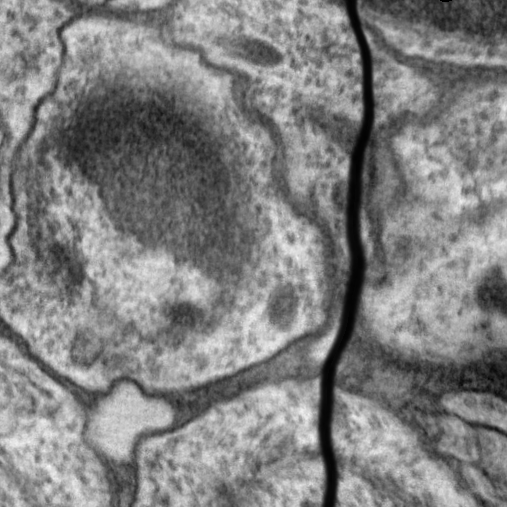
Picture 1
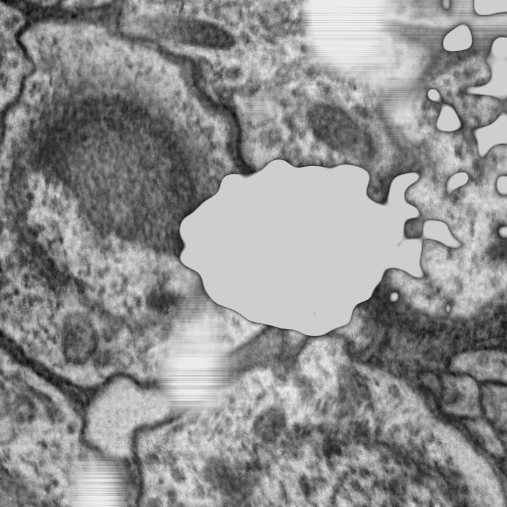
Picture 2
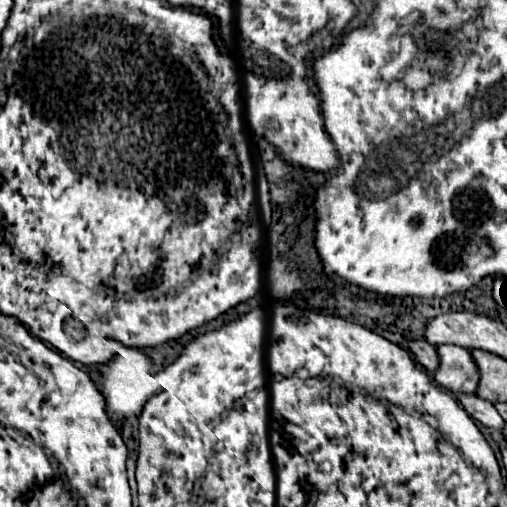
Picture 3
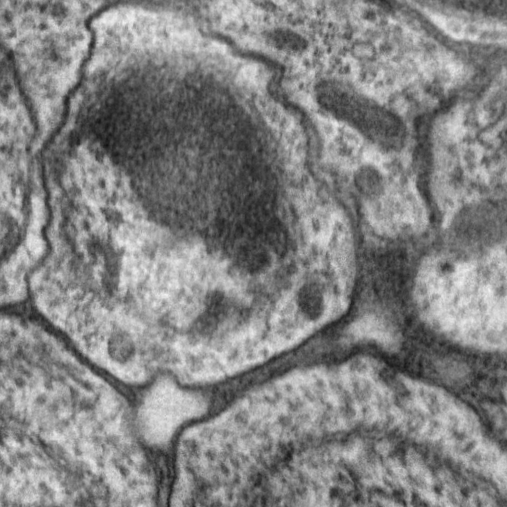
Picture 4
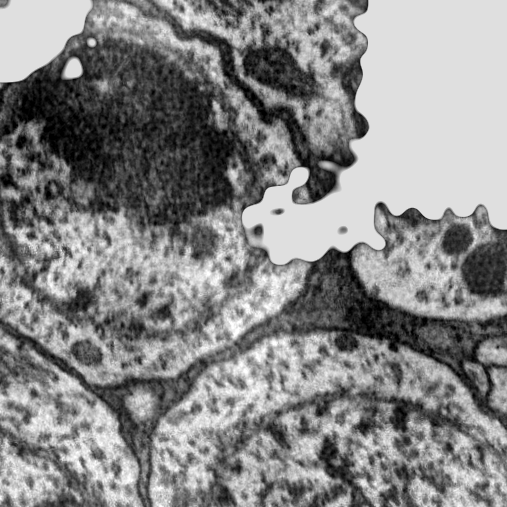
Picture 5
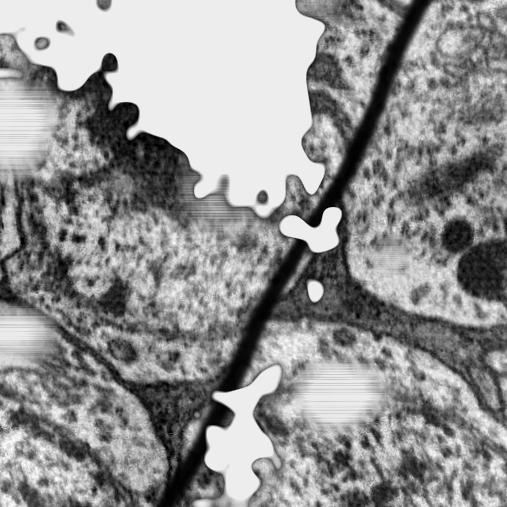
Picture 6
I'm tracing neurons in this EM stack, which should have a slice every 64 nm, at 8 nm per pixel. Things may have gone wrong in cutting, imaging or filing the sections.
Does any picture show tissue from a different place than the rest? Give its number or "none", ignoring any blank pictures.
none

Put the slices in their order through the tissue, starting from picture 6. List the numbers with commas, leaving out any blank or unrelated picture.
6, 5, 3, 4, 1, 2

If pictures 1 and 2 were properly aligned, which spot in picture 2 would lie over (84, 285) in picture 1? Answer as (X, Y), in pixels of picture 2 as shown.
(70, 285)

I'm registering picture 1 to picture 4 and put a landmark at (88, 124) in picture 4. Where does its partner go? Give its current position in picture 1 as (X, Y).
(57, 132)

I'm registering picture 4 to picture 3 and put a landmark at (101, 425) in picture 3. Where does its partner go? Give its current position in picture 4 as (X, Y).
(137, 449)

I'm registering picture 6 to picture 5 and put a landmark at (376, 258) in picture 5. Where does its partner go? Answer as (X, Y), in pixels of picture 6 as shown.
(378, 252)

